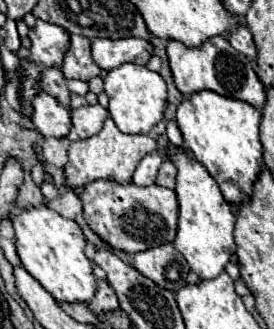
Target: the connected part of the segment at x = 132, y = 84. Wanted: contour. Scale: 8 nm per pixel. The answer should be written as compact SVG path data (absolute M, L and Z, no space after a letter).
M122 64L110 70L104 78L104 92L110 98L110 118L116 122L120 132L126 134L148 134L164 118L166 108L166 82L158 72L138 64Z

